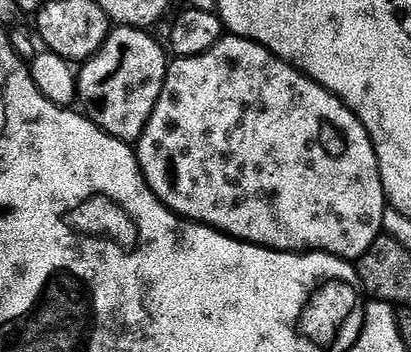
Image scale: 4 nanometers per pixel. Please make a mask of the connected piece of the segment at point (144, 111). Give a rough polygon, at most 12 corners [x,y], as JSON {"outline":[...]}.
{"outline":[[115,27],[78,72],[81,111],[128,145],[164,90],[168,52]]}

